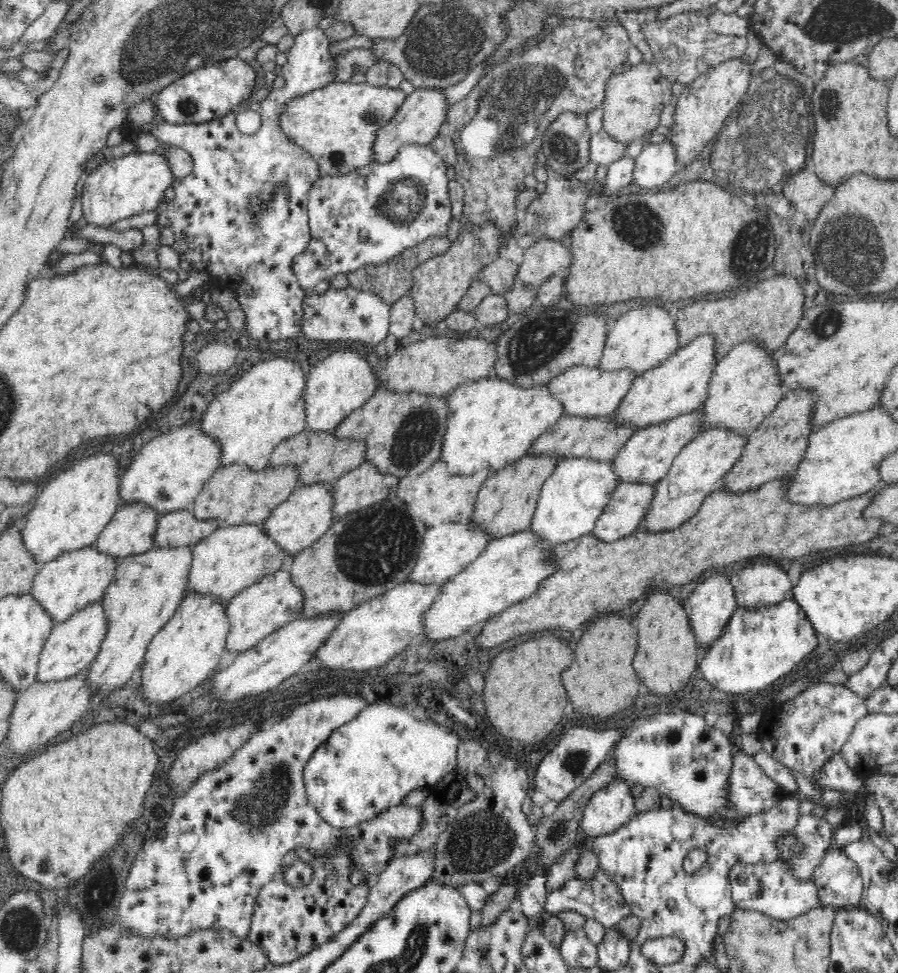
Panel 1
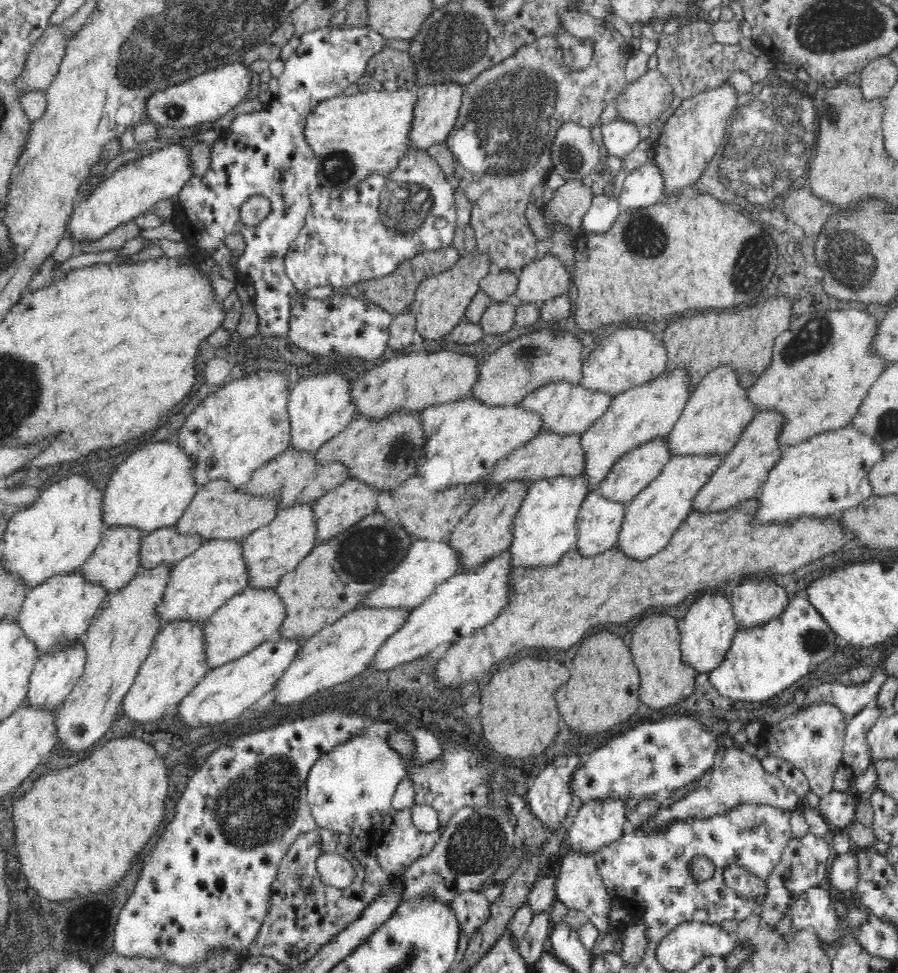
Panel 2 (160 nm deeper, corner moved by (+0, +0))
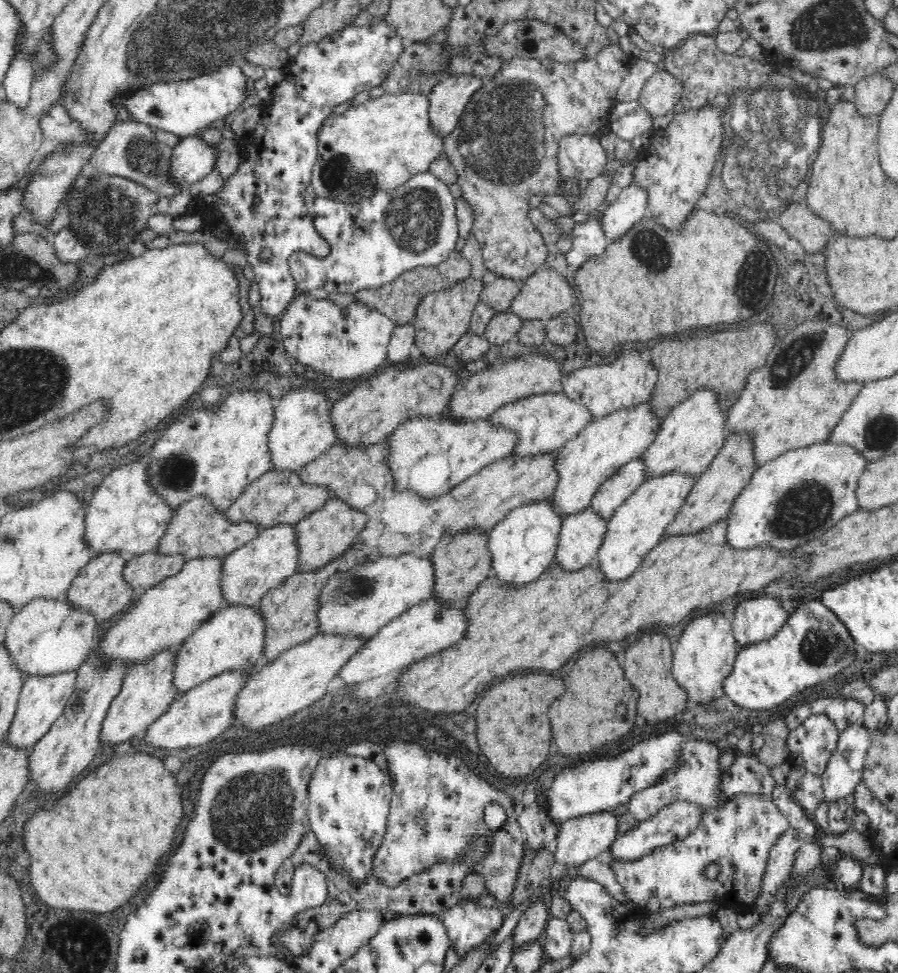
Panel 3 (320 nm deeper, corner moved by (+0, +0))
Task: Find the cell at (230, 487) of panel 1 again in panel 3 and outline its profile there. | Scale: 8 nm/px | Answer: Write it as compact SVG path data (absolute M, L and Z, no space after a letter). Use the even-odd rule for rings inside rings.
M196 496L175 509L166 533L159 540L158 551L168 554L181 552L186 555L186 560L199 556L222 555L225 557L234 549L254 540L260 531L261 528L256 521L250 519L233 521L225 511L218 509L209 497Z

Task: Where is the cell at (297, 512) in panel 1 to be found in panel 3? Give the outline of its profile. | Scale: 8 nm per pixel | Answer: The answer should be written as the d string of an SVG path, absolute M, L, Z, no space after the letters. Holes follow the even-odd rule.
M278 523L261 529L254 540L225 556L223 586L226 604L260 605L266 592L283 584L288 576L297 572L298 562L300 545L296 524Z

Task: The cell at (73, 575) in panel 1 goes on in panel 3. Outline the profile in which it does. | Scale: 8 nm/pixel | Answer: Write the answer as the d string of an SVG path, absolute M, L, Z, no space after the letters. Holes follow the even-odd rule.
M66 595L58 598L41 596L27 602L16 610L3 642L10 649L10 653L14 655L14 659L18 661L18 667L22 667L22 674L24 675L35 675L36 673L47 675L76 671L95 643L96 628L94 613L86 607L78 607L70 599L66 598Z

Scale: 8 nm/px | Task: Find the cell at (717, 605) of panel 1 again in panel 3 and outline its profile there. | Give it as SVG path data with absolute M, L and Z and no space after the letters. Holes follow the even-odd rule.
M707 609L706 612L696 614L674 644L672 664L674 679L686 689L688 698L696 703L700 701L708 704L712 700L721 699L722 680L730 674L739 647L734 637L732 623L728 618L724 618L723 613Z

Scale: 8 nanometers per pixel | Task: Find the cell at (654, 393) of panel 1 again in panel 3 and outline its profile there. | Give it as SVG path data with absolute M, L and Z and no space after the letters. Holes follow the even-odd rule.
M650 400L642 401L630 406L615 408L604 416L593 418L575 438L572 438L564 447L559 450L559 462L557 468L561 473L560 482L554 492L554 506L556 511L566 516L592 505L594 496L603 482L606 482L624 464L630 460L644 455L649 447L657 440L662 429L662 416L654 411L654 405Z

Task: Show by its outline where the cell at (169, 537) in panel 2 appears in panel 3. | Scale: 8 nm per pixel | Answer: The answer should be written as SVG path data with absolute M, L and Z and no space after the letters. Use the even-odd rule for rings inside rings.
M158 548L128 557L125 577L135 594L154 587L167 577L178 574L187 561L184 553L162 553Z

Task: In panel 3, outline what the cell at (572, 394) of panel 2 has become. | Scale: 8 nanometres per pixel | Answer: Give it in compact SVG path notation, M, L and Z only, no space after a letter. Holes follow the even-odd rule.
M564 392L542 393L505 404L488 419L514 430L519 435L520 443L513 453L514 456L536 456L538 453L559 451L586 429L586 425L593 419L593 412L586 405L570 399Z

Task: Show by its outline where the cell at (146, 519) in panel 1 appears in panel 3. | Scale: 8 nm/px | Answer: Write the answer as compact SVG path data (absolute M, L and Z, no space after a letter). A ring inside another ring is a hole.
M122 551L97 552L79 570L71 587L66 592L66 598L78 607L86 607L94 613L96 624L109 619L114 613L122 610L135 598L135 591L130 582L126 581L125 568L129 557Z

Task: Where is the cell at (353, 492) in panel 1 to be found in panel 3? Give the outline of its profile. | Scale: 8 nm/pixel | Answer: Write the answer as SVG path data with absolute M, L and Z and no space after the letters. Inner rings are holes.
M332 497L320 509L316 509L296 523L298 545L300 545L300 562L298 572L317 569L328 564L329 560L342 554L363 530L371 517L364 510L353 508L346 500Z

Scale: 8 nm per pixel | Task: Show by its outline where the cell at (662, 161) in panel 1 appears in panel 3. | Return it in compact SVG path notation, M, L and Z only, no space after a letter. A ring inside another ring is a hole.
M632 182L622 188L618 198L610 203L600 216L609 240L616 240L626 234L634 224L649 214L648 204L646 187Z

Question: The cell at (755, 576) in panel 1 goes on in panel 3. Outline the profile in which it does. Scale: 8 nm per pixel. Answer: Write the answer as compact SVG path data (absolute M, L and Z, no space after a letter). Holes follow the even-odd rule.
M752 594L736 604L733 612L732 628L738 646L770 638L788 620L790 614L782 604L764 594Z

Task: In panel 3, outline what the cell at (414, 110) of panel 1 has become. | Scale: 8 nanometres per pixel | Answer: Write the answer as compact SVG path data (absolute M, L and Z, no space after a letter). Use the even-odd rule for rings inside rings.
M448 75L438 81L438 85L427 96L429 125L436 136L445 137L456 128L464 107L484 80L472 75Z

